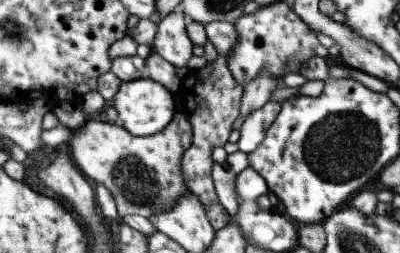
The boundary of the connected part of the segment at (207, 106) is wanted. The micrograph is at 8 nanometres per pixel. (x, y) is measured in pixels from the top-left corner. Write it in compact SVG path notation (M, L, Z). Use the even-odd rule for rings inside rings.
M207 22L203 24L206 31L206 39L213 45L217 53L214 60L206 62L205 67L200 71L188 71L180 81L178 91L173 93L174 100L182 107L184 115L191 128L191 143L185 148L181 155L181 174L187 189L193 193L201 204L217 201L213 181L209 177L211 172L211 149L213 147L223 147L227 141L231 125L239 115L239 104L242 96L242 88L233 80L228 71L229 52L237 44L237 33L235 25L229 22Z

